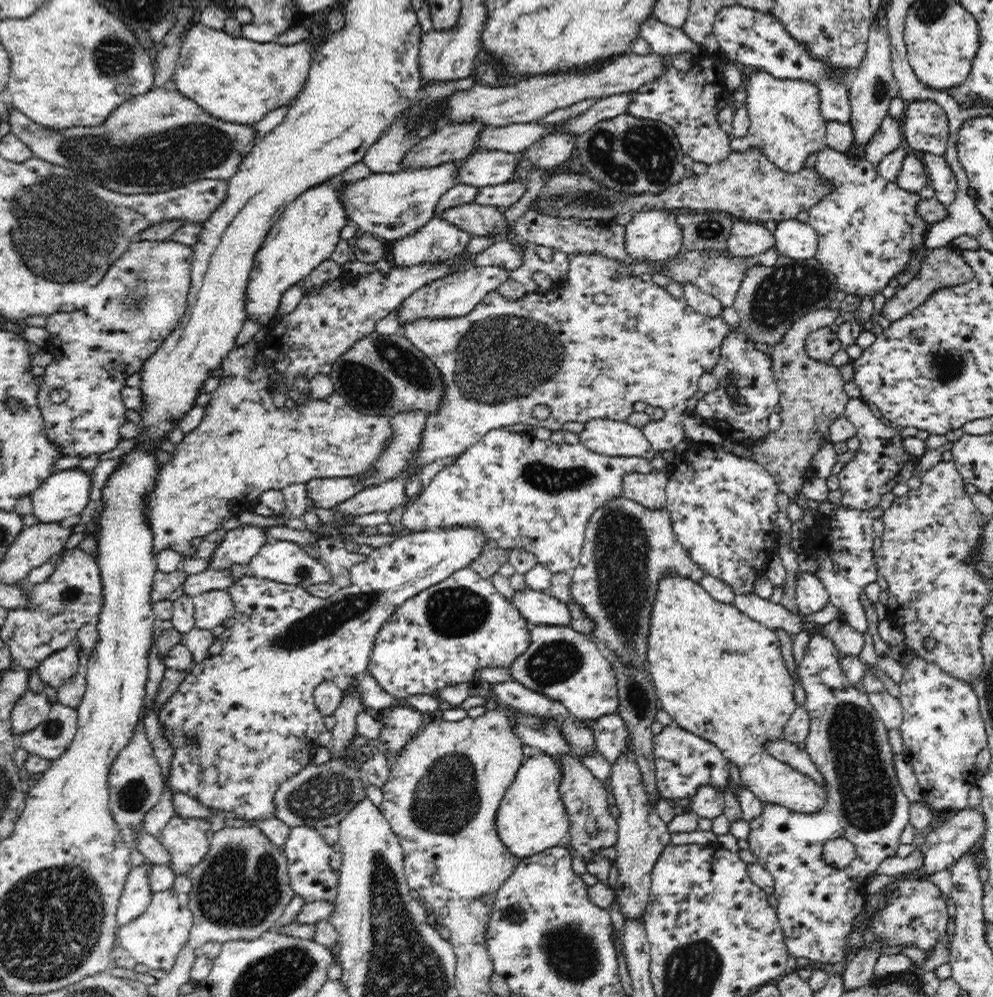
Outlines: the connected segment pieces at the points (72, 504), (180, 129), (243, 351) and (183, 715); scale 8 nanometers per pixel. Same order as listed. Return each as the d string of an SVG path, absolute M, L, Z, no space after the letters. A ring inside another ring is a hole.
M78 466L53 472L42 484L39 484L39 487L29 497L34 505L33 514L39 522L61 522L68 516L82 514L91 500L91 492L91 474Z
M165 87L150 89L120 104L114 112L94 128L70 127L62 130L50 129L30 120L23 112L11 107L9 110L11 133L32 149L40 160L58 165L70 171L86 172L94 176L98 184L110 184L114 192L155 194L185 186L201 179L229 180L238 171L239 165L254 144L252 125L227 123L208 116L194 101L178 91Z
M262 326L258 334L247 344L234 347L227 356L227 359L222 362L221 368L222 380L220 386L211 392L210 402L205 406L205 415L202 422L192 432L186 433L186 437L180 444L177 445L173 453L172 460L164 463L161 466L157 478L157 487L151 492L149 496L149 525L151 526L154 540L153 549L155 554L163 550L170 549L174 552L179 552L183 556L191 556L194 554L194 546L196 542L202 537L222 529L222 524L230 517L236 516L244 511L249 512L250 508L258 501L259 496L270 489L282 489L288 484L306 484L312 479L325 478L350 478L356 481L363 481L370 473L373 474L374 463L379 461L381 454L394 442L394 429L391 427L392 416L378 416L377 414L363 415L354 410L347 402L334 390L332 394L326 398L314 398L308 394L303 395L301 402L296 402L291 408L282 406L277 407L272 401L271 384L266 376L266 370L262 365L256 363L256 355L260 352L258 350L258 342L265 342L267 339L267 327Z
M456 524L456 526L408 532L400 538L394 539L388 545L374 549L367 556L365 562L354 564L350 568L352 584L346 588L339 588L330 598L318 598L308 593L301 585L287 585L250 576L245 576L232 584L227 590L233 600L232 615L236 618L236 623L215 637L215 642L209 649L206 658L194 665L194 668L180 684L180 688L170 697L168 704L162 708L162 712L159 714L159 720L163 726L163 735L174 747L174 758L171 764L170 778L168 778L168 785L172 787L172 791L195 796L204 806L209 806L211 810L236 812L236 817L242 818L242 820L272 817L274 814L274 794L278 791L280 784L289 780L294 776L294 773L300 772L300 769L311 763L313 759L312 750L315 746L318 746L316 739L326 730L326 727L324 727L325 717L315 706L313 690L320 686L322 682L334 681L339 675L357 678L364 674L367 671L370 658L374 654L377 634L383 624L389 622L399 606L402 606L409 598L416 596L419 592L446 580L453 572L469 567L486 550L485 546L488 539L490 539L489 536L486 536L481 528L472 524ZM186 736L197 738L196 748L190 747L186 743Z

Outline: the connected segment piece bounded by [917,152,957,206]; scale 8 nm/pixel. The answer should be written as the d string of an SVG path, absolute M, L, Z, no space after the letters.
M924 152L917 153L928 174L929 184L934 188L935 199L949 205L956 198L957 181L950 165L943 156Z

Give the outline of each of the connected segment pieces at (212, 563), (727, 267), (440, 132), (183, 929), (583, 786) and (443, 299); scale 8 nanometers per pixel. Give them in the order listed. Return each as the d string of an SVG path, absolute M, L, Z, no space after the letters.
M239 526L226 531L218 548L210 554L206 569L230 571L236 564L246 566L266 542L266 533L259 526Z
M774 247L766 250L766 252L762 252L762 254L747 257L733 256L732 258L712 253L712 251L708 253L707 250L695 250L684 251L683 255L678 254L673 259L668 259L662 263L668 265L668 275L672 277L672 280L678 282L678 284L682 285L684 282L695 284L700 290L714 296L714 299L717 299L723 307L733 307L739 290L740 280L744 276L744 270L756 264L764 264L766 266L776 264L779 255L780 253Z
M479 120L446 122L405 155L406 170L438 166L466 159L476 148L477 138L486 124Z
M173 888L152 893L148 908L138 918L117 930L116 943L126 949L138 963L146 964L152 970L168 972L174 966L177 954L186 946L193 926L188 902L187 895Z
M568 755L556 756L563 766L560 797L563 800L570 819L570 828L566 841L574 848L576 854L584 860L598 858L598 853L604 848L615 848L618 834L617 818L612 817L608 808L608 792L604 782L600 781L593 772L579 760Z
M472 266L460 268L442 278L424 285L414 292L398 309L398 324L416 320L416 318L442 318L442 316L466 316L490 292L496 292L510 278L510 271L501 266Z

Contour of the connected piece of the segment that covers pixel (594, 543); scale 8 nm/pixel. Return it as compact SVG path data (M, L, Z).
M614 496L596 508L585 528L584 546L579 565L572 570L571 593L573 599L592 617L595 622L594 642L609 655L614 654L622 663L634 663L634 667L646 670L647 643L650 634L650 612L654 596L658 592L658 580L664 572L673 570L678 575L702 580L707 572L690 558L688 551L679 542L672 528L672 518L666 506L646 508L635 500Z

